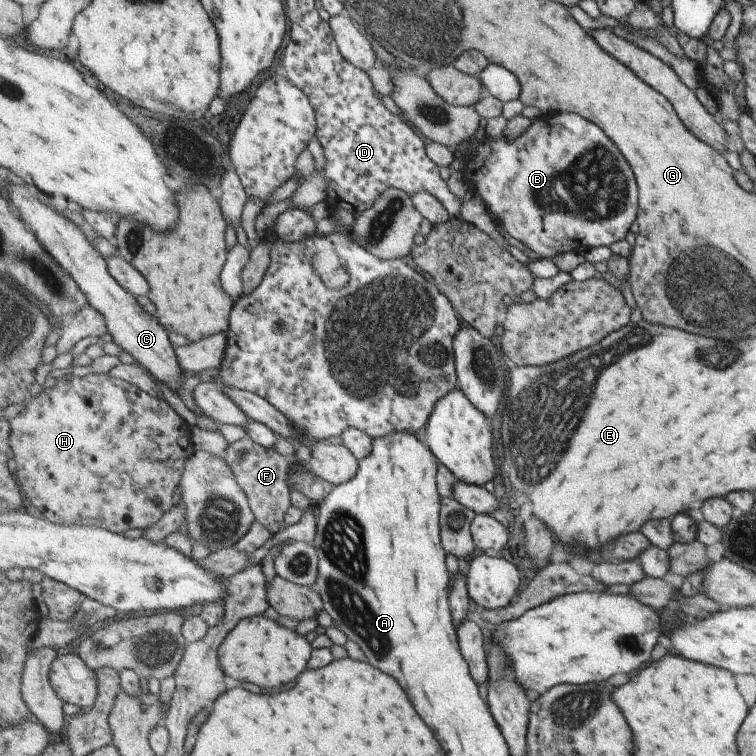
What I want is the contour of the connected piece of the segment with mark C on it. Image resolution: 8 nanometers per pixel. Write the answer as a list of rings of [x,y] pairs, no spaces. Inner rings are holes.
[[[9,184],[7,187],[10,201],[30,226],[30,230],[39,236],[47,252],[71,273],[79,288],[82,288],[83,294],[87,296],[89,305],[105,317],[113,341],[132,355],[136,362],[145,367],[159,382],[163,382],[167,388],[178,394],[180,385],[189,374],[179,364],[176,347],[171,344],[168,330],[159,319],[147,312],[138,297],[127,292],[127,289],[111,276],[107,260],[101,256],[101,252],[87,240],[80,227],[55,209],[54,204],[49,206],[39,200],[27,186]]]

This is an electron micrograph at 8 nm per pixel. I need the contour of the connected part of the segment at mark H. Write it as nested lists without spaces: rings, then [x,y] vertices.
[[[108,373],[84,377],[69,376],[65,382],[57,380],[57,386],[44,387],[36,397],[30,398],[27,406],[12,418],[10,423],[12,432],[9,442],[17,466],[16,478],[19,480],[27,505],[36,507],[45,518],[55,523],[93,525],[110,529],[113,533],[127,532],[134,528],[147,530],[159,523],[164,515],[170,513],[175,504],[175,490],[177,486],[180,486],[186,471],[185,462],[193,454],[193,450],[196,450],[191,448],[192,428],[189,428],[189,424],[169,406],[167,401],[159,400],[145,390],[141,390],[139,386],[115,378]]]

